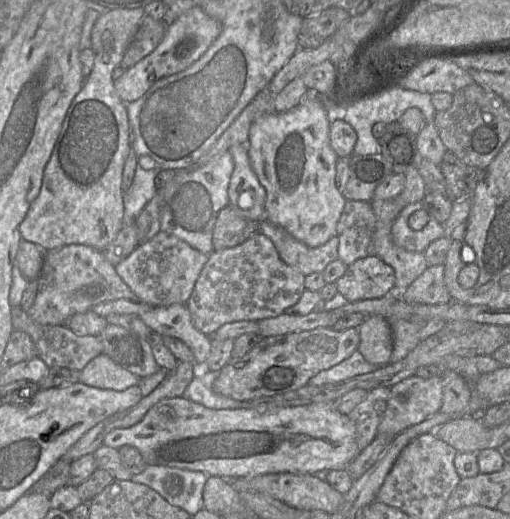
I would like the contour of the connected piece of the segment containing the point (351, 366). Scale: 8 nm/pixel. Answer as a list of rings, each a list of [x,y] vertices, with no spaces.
[[[356,350],[350,357],[339,364],[320,371],[313,376],[307,385],[321,386],[330,383],[339,383],[357,375],[365,374],[376,370],[379,366],[368,363],[362,354]]]

